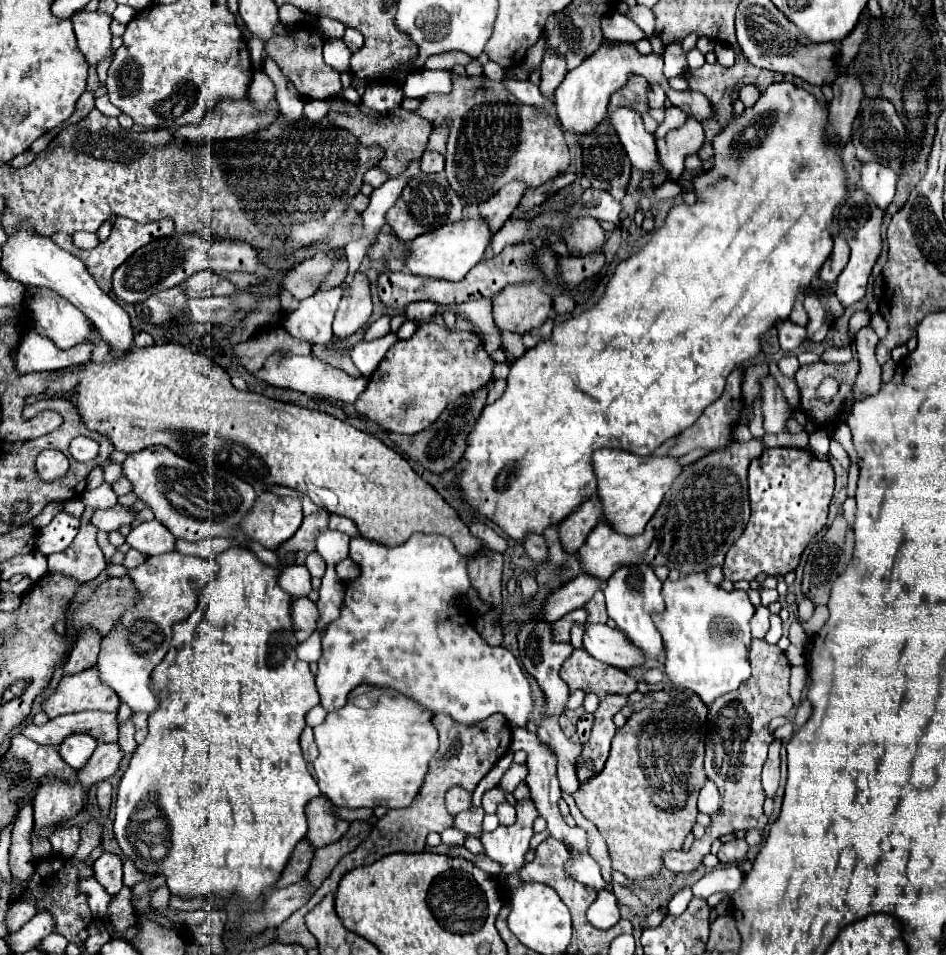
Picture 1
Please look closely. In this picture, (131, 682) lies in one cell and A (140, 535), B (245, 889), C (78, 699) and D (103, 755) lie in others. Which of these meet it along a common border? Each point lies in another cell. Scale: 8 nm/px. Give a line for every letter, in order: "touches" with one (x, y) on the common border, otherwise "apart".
A: touches (163, 553)
B: touches (172, 635)
C: touches (107, 684)
D: apart

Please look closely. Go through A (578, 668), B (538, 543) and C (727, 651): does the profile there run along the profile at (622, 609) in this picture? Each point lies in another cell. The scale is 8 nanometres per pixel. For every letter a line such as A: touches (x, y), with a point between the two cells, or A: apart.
A: apart
B: apart
C: touches (660, 614)

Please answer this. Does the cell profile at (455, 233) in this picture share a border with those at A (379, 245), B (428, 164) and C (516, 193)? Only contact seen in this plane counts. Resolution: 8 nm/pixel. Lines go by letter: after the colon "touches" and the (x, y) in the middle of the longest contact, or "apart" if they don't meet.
A: touches (410, 255)
B: apart
C: touches (487, 222)

